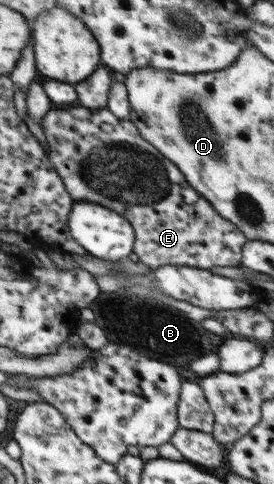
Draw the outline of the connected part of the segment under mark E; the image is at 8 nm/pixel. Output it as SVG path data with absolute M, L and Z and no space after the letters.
M105 108L50 109L40 120L48 144L47 159L57 170L65 189L74 201L86 200L106 206L132 224L134 253L150 269L165 265L183 265L198 269L239 266L241 249L248 239L232 222L222 218L210 201L198 195L185 180L184 174L140 136L133 122L117 119Z

